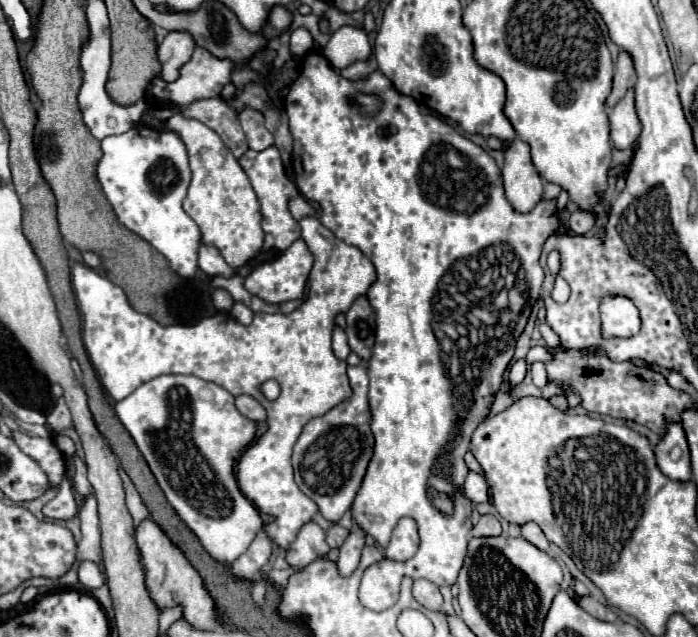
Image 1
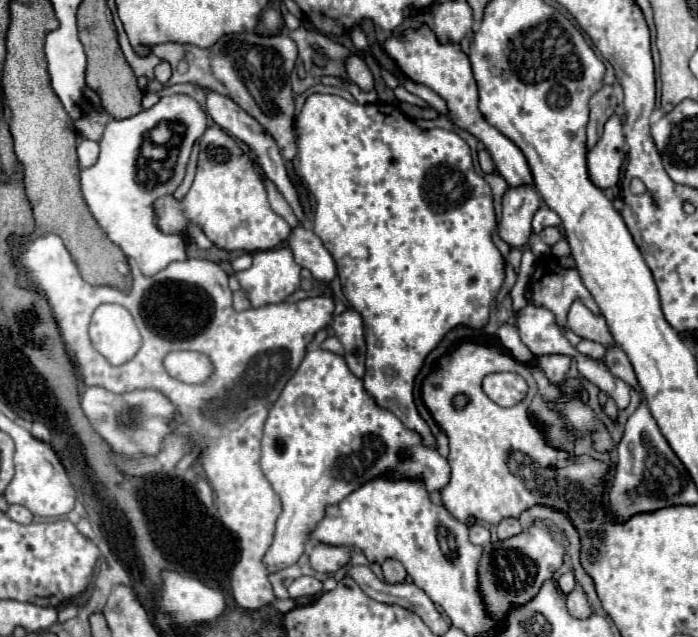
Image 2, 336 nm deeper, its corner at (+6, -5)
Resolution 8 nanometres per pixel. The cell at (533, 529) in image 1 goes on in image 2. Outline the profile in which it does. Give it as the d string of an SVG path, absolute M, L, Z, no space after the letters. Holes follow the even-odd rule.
M503 519L499 525L497 525L497 535L499 539L509 539L509 537L515 537L519 535L523 529L519 525L517 519Z

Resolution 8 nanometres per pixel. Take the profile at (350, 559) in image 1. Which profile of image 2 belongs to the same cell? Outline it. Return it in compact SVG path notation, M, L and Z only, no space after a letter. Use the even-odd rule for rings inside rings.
M299 577L289 585L289 597L305 597L315 595L323 589L323 581L317 577Z

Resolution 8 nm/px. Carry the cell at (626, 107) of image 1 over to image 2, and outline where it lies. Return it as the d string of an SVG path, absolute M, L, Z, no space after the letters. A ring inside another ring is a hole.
M613 115L605 123L603 137L587 153L587 167L589 167L591 181L599 189L613 187L619 181L623 159L625 159L623 125L621 125L621 119Z

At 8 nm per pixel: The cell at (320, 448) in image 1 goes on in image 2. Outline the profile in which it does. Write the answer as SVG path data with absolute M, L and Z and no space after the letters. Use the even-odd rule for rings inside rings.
M323 349L307 351L303 363L287 381L279 399L273 403L269 411L269 423L265 421L261 467L283 503L283 511L277 519L275 541L265 555L269 573L293 565L303 555L313 529L319 525L321 517L325 517L325 509L329 505L337 505L349 493L353 493L373 477L385 475L387 471L395 477L421 477L427 483L427 491L433 493L441 491L449 483L451 473L445 457L441 457L431 447L423 447L417 433L405 429L403 423L391 411L375 405L375 401L367 395L363 381L349 371L341 355Z

